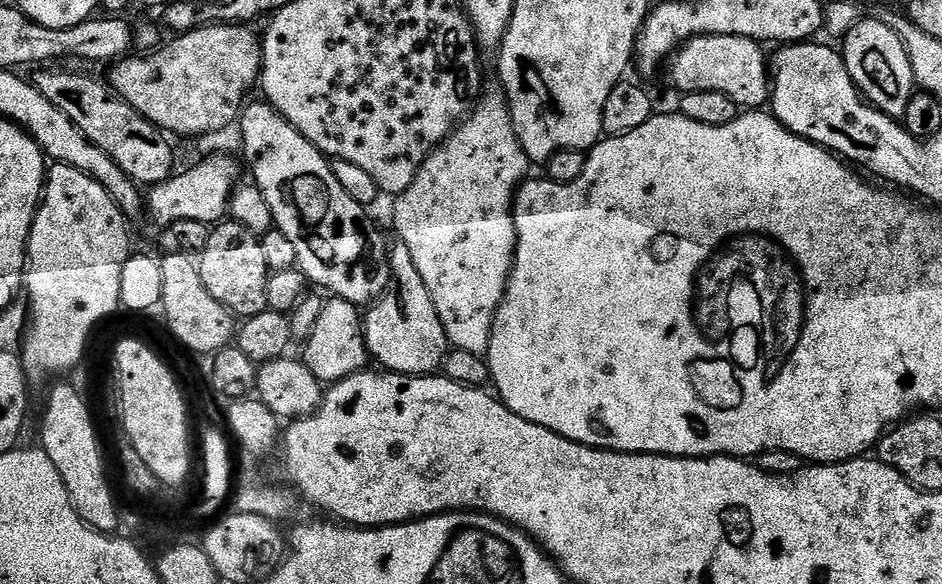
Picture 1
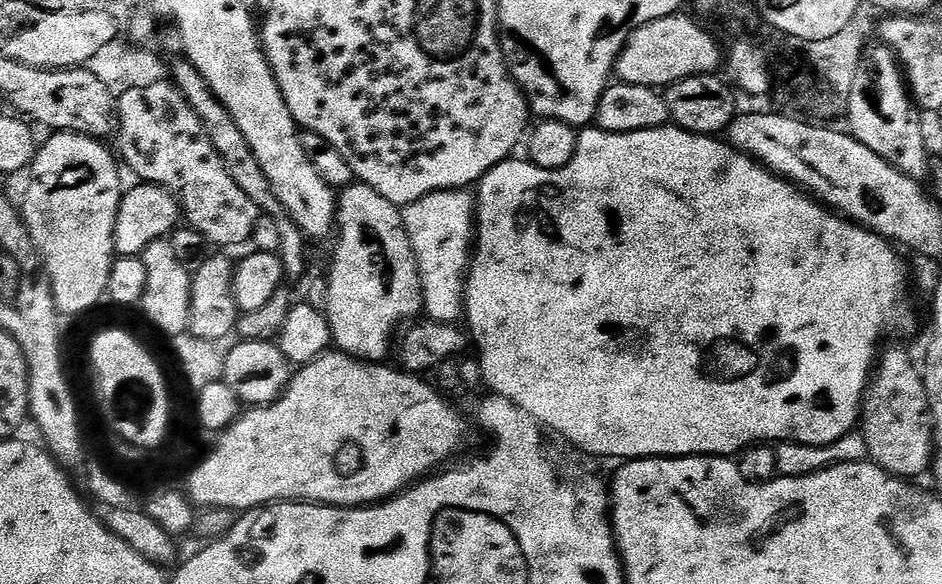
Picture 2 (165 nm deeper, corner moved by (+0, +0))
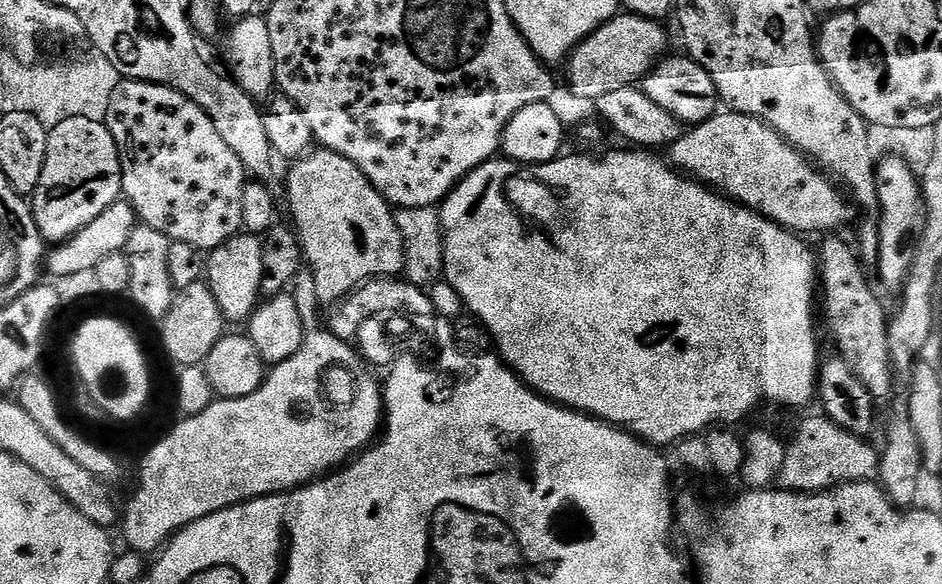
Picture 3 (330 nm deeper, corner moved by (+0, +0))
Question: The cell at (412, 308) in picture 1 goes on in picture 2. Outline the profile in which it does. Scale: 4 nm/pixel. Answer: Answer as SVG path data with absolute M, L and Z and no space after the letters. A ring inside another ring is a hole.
M356 182L339 193L336 227L338 235L335 237L336 249L332 252L332 269L328 272L328 308L326 307L335 347L347 355L355 356L357 360L387 361L396 327L415 321L419 317L416 315L423 313L426 308L424 282L420 277L416 255L410 246L408 232L404 229L401 209L382 198L378 190Z

